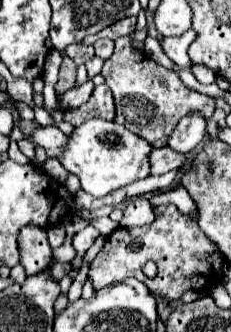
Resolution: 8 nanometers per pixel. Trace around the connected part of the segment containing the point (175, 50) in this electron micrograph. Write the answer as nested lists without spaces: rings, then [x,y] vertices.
[[[189,29],[185,35],[181,35],[181,37],[169,37],[169,39],[163,39],[161,41],[161,47],[163,47],[163,51],[165,51],[165,55],[171,59],[171,61],[175,61],[179,67],[183,67],[183,69],[189,69],[191,67],[191,59],[189,59],[189,55],[187,55],[187,47],[189,47],[189,43],[193,41],[197,37],[197,33],[193,31],[193,29]]]

